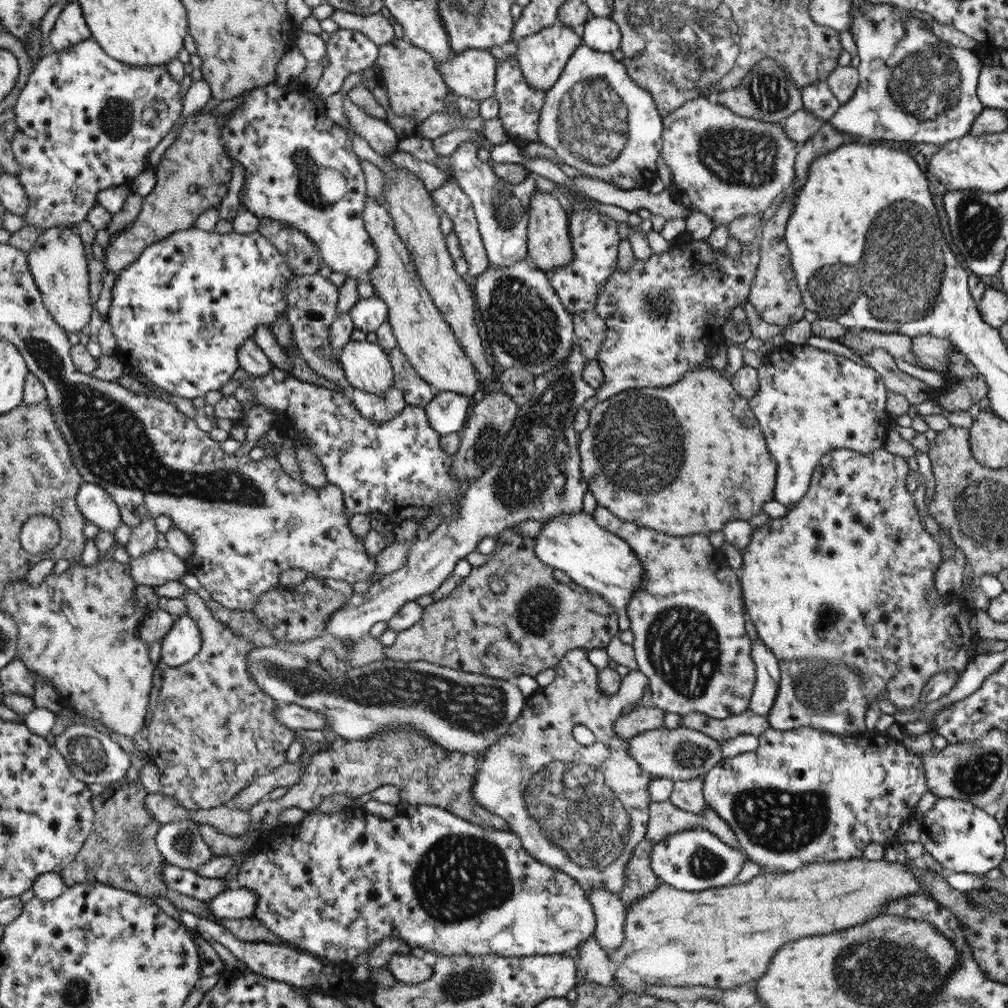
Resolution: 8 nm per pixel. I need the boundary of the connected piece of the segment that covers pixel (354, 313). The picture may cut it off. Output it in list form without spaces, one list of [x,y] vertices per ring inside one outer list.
[[[380,297],[361,298],[349,313],[354,327],[368,334],[387,322],[388,305]]]

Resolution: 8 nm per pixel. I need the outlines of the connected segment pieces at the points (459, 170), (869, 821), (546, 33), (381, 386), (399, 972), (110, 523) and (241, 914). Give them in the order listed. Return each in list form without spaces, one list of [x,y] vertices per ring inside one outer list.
[[[463,141],[454,153],[450,155],[450,168],[453,178],[460,184],[464,194],[470,196],[472,206],[479,225],[479,232],[486,249],[490,265],[514,265],[516,261],[526,258],[527,254],[527,224],[530,212],[530,195],[534,188],[528,181],[513,187],[509,182],[498,177],[494,169],[479,149],[479,144]]]
[[[768,727],[766,731],[758,736],[758,748],[752,752],[742,753],[734,758],[723,758],[714,768],[703,776],[702,794],[705,804],[722,818],[736,836],[739,848],[746,854],[747,858],[767,871],[792,871],[800,870],[810,864],[830,862],[837,860],[848,860],[862,858],[862,853],[868,844],[872,842],[882,843],[886,848],[894,851],[897,845],[896,839],[902,825],[915,817],[915,804],[927,789],[925,770],[920,755],[908,750],[902,742],[894,746],[894,742],[884,740],[880,736],[880,746],[874,742],[874,738],[861,736],[844,736],[827,733],[823,730],[810,727],[798,727],[792,730],[776,730]]]
[[[556,20],[552,26],[522,38],[518,42],[518,46],[512,51],[518,58],[518,64],[520,64],[520,70],[522,70],[524,78],[526,78],[526,82],[530,82],[530,86],[534,86],[536,90],[547,91],[554,86],[554,83],[562,74],[570,55],[574,53],[582,42],[582,38],[576,34],[574,28],[564,26],[562,22]]]
[[[349,340],[341,349],[339,359],[352,388],[369,394],[385,394],[394,388],[389,356],[380,345]]]
[[[410,953],[393,954],[388,961],[388,969],[396,980],[406,984],[426,981],[434,971],[422,958],[412,956]]]
[[[84,482],[77,494],[77,505],[86,520],[92,521],[98,528],[114,534],[120,527],[121,514],[110,493],[93,482]]]
[[[250,888],[226,889],[206,902],[208,911],[218,918],[248,918],[254,915],[258,893]]]

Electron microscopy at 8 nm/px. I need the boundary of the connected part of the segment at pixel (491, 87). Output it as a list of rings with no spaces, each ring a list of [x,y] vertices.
[[[466,48],[460,54],[442,62],[436,60],[444,83],[457,96],[470,97],[479,102],[496,92],[497,59],[487,50]]]

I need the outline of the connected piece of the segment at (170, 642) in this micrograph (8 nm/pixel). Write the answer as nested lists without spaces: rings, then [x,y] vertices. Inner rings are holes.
[[[174,616],[174,626],[161,641],[161,661],[170,668],[185,665],[201,650],[200,629],[192,617]]]

